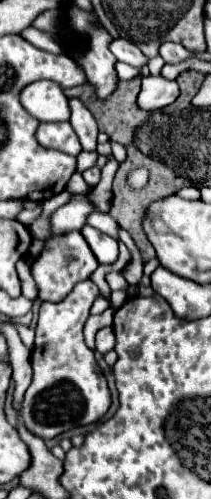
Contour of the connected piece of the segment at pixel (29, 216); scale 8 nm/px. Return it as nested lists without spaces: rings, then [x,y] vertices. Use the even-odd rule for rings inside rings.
[[[39,203],[38,206],[33,210],[22,210],[17,220],[24,225],[30,225],[36,218],[38,218],[42,213],[42,203]]]

